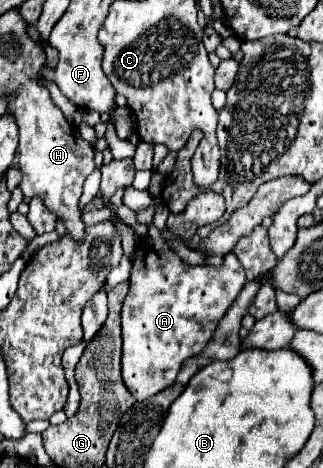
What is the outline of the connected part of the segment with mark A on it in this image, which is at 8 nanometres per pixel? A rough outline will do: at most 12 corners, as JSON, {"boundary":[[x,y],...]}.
{"boundary":[[139,238],[121,374],[137,402],[175,382],[245,286],[233,254],[189,266]]}

